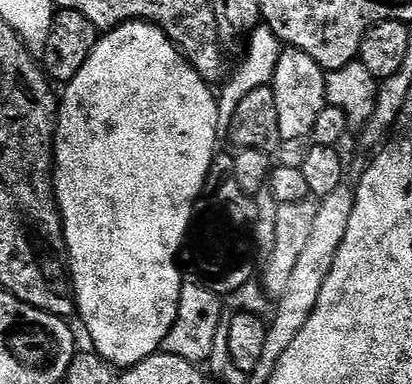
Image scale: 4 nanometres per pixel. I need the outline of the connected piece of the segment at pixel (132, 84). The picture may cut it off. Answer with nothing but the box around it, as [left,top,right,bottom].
[55,21,219,367]

